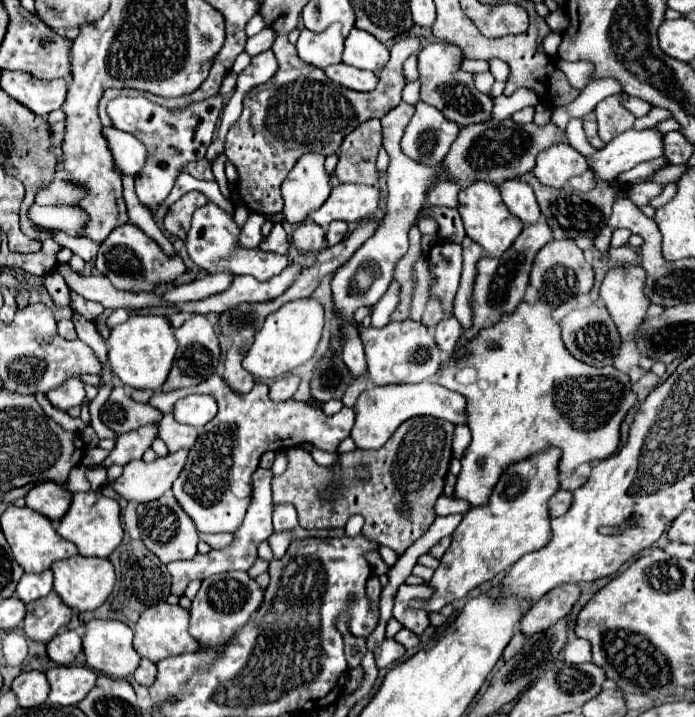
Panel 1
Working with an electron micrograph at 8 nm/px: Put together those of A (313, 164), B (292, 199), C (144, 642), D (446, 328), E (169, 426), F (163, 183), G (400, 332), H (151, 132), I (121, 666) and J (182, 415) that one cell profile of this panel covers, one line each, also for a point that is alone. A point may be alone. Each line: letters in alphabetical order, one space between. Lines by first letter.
A B
C
D
E
F H
G
I
J

